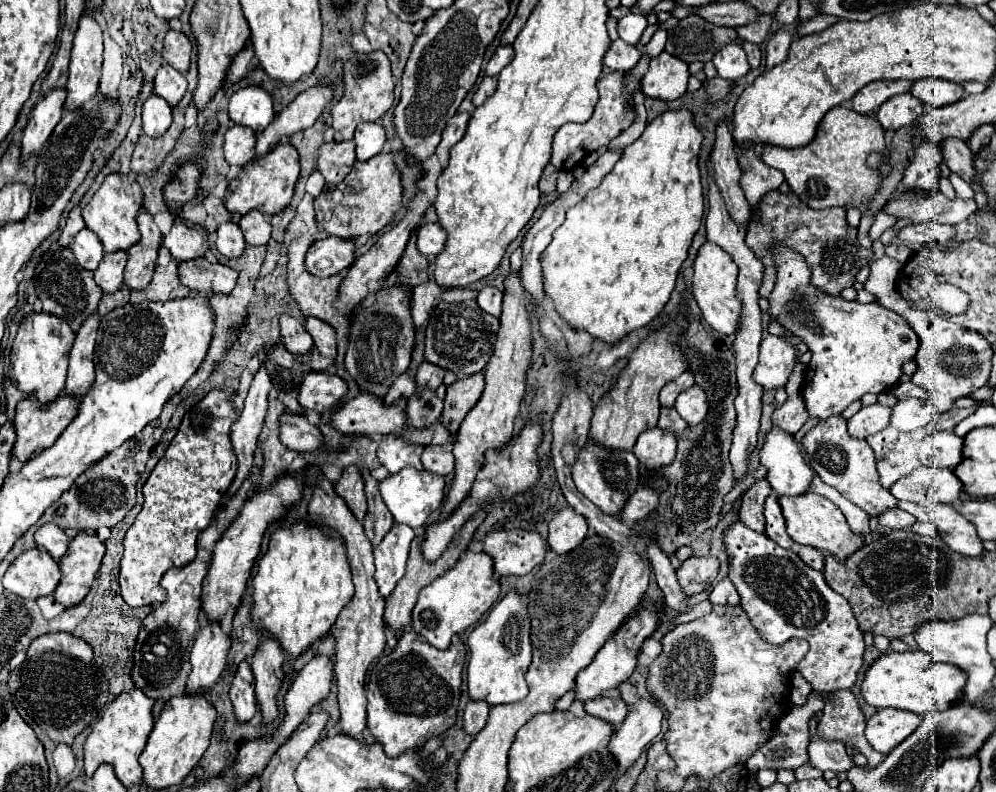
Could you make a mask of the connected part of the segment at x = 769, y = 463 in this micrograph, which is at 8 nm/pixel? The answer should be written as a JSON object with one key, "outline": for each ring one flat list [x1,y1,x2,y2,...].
{"outline":[[770,427,764,445,760,449,760,465,768,469,768,481,776,495,800,495,806,493,814,471,802,457,798,441,792,433]]}

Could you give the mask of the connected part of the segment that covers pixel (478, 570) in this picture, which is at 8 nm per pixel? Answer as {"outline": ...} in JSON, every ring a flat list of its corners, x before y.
{"outline":[[466,551,446,575,422,589,418,603,412,611,412,629,418,635,426,637,426,641,436,649,448,649,452,637,478,623,480,617,498,601,498,597,500,585,498,579,494,579,490,557,486,553]]}

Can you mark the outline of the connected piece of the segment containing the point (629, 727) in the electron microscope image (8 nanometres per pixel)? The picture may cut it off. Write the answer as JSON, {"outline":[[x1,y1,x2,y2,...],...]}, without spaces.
{"outline":[[652,701,632,705,624,723,612,733,608,753,618,765,618,775,626,773,640,757,642,749,660,733,662,709]]}

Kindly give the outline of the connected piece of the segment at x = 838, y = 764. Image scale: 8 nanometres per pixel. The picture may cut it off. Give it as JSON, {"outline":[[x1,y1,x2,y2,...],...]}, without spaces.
{"outline":[[812,737,808,745,808,763,820,771,836,771,836,773,846,773,854,763,846,753,846,747,842,741,832,741,824,737]]}

